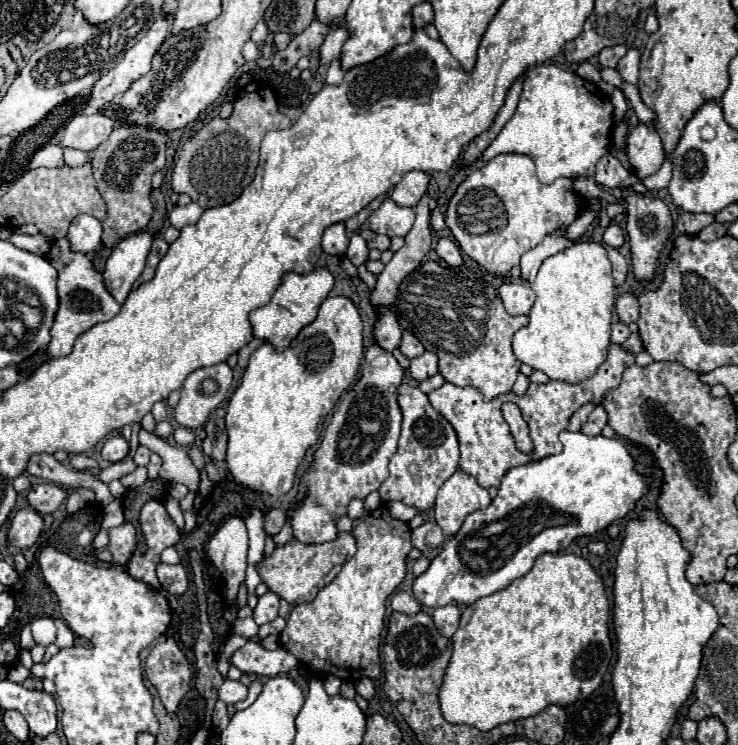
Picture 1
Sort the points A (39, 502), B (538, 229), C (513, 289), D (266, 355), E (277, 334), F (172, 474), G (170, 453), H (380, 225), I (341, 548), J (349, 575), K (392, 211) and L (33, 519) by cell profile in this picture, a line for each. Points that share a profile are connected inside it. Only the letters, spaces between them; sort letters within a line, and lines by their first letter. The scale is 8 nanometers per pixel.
A
B
C
D
E
F G
H K
I
J
L

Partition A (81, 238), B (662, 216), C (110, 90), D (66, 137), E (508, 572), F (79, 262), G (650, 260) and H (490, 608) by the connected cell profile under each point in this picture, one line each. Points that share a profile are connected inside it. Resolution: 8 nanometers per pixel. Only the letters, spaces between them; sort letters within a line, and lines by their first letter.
A
B G
C
D
E
F
H

